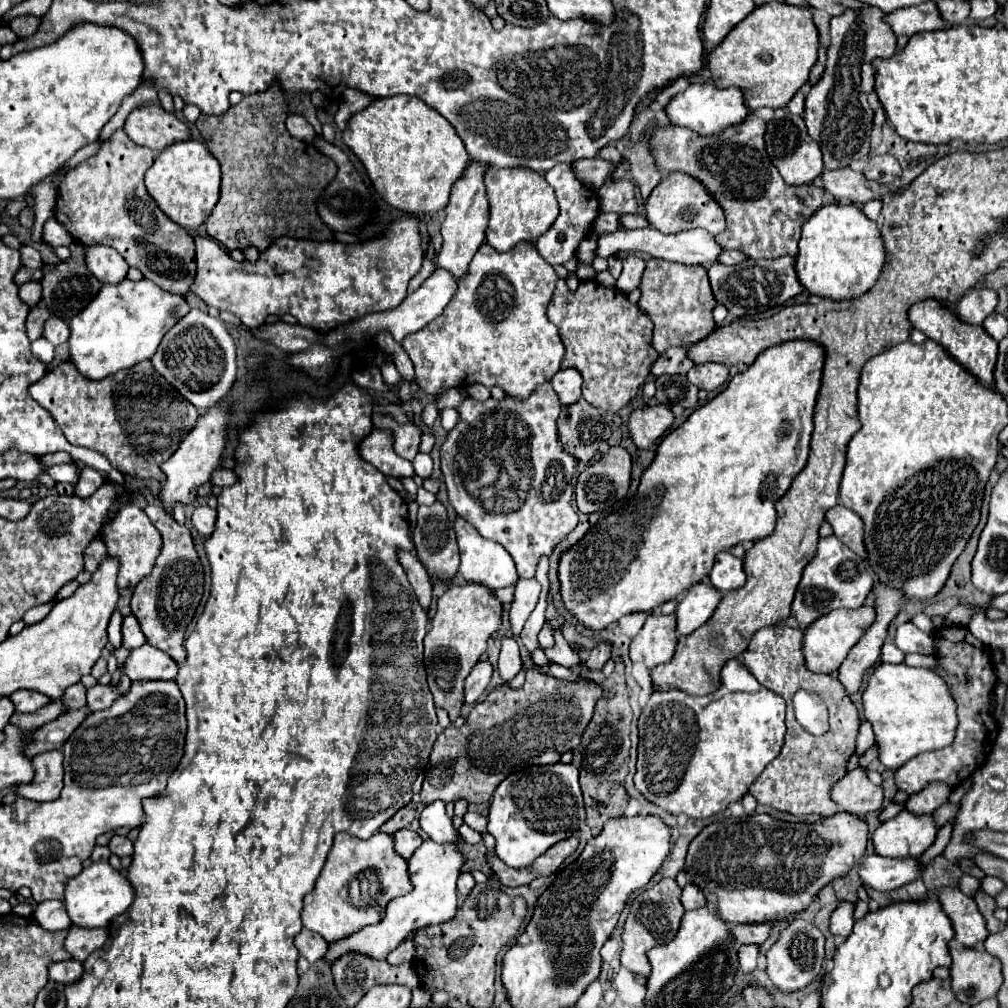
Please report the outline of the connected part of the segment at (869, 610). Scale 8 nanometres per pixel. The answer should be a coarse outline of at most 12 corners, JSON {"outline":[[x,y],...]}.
{"outline":[[876,608],[832,610],[804,632],[808,670],[836,672]]}

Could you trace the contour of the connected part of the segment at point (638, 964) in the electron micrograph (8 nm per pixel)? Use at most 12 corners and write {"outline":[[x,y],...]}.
{"outline":[[662,878],[640,892],[624,924],[620,962],[648,978],[648,950],[672,942],[682,888]]}

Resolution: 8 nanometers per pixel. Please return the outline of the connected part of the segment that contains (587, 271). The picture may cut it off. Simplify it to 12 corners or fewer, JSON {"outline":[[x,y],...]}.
{"outline":[[577,252],[575,258],[578,267],[575,272],[581,281],[595,279],[593,266],[584,265],[579,260]]}

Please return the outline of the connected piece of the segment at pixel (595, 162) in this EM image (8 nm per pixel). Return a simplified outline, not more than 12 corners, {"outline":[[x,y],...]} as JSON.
{"outline":[[600,156],[572,164],[584,186],[598,190],[620,162]]}

